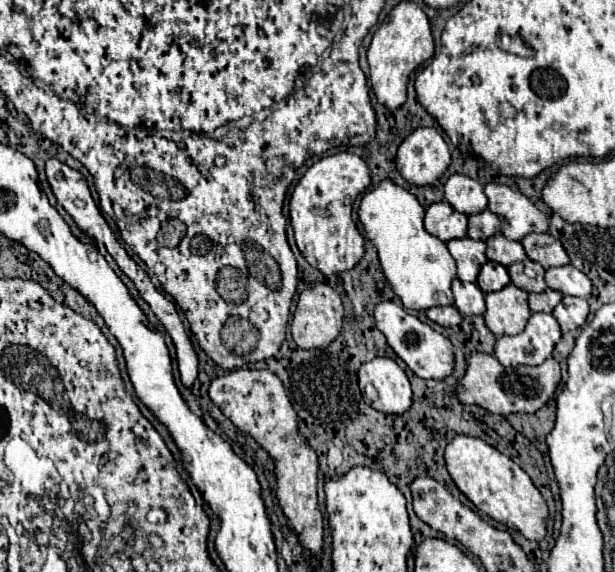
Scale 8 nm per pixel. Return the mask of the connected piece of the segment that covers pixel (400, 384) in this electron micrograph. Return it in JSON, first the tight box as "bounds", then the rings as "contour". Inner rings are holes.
{"bounds":[357,357,411,413],"contour":[[[375,357],[367,363],[363,363],[357,371],[359,375],[359,389],[365,391],[367,385],[373,385],[373,389],[377,391],[377,401],[371,403],[371,407],[375,407],[377,411],[383,413],[405,413],[411,407],[411,385],[409,379],[405,375],[405,371],[391,359],[391,357]]]}

